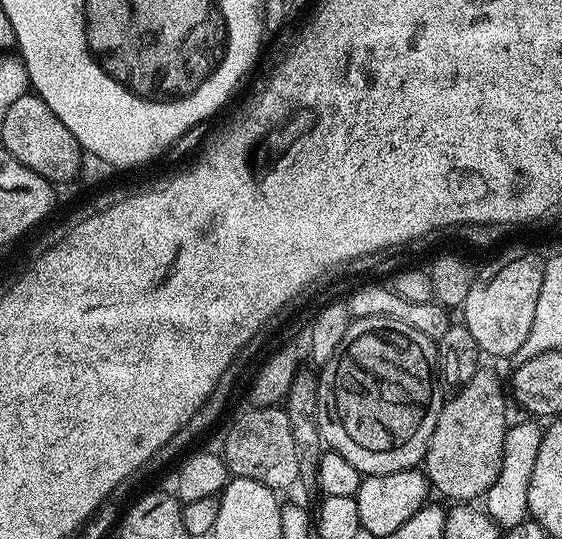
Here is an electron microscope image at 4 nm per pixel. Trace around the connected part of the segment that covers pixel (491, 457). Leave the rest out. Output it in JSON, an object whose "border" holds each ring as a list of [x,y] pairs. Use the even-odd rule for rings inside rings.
{"border":[[[486,370],[475,373],[468,384],[462,385],[455,397],[448,399],[437,418],[437,426],[433,426],[433,434],[429,438],[427,455],[425,457],[425,475],[428,485],[435,488],[443,496],[448,496],[451,502],[475,502],[486,497],[489,486],[497,482],[497,474],[501,470],[501,454],[503,439],[509,427],[508,421],[499,417],[499,384],[495,376]]]}

